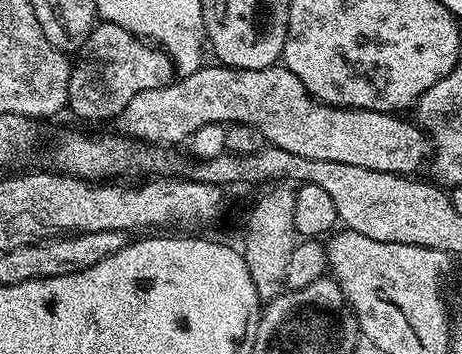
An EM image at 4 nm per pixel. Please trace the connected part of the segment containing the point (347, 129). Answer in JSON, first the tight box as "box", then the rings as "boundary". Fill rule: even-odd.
{"box":[118,64,430,176],"boundary":[[[205,64],[199,70],[177,77],[167,86],[150,88],[138,92],[130,104],[121,112],[118,119],[119,129],[127,137],[138,142],[146,142],[150,146],[165,148],[179,147],[179,142],[187,140],[191,134],[199,132],[203,126],[211,122],[223,124],[246,124],[250,128],[258,128],[262,132],[265,143],[277,146],[286,152],[294,152],[294,156],[306,156],[306,160],[334,160],[334,164],[358,164],[358,168],[374,168],[374,172],[390,172],[412,176],[420,165],[430,158],[430,141],[415,121],[407,122],[404,116],[395,113],[383,114],[377,110],[355,110],[349,106],[328,106],[313,98],[310,92],[282,64],[254,68],[253,70],[235,70],[232,66]]]}

